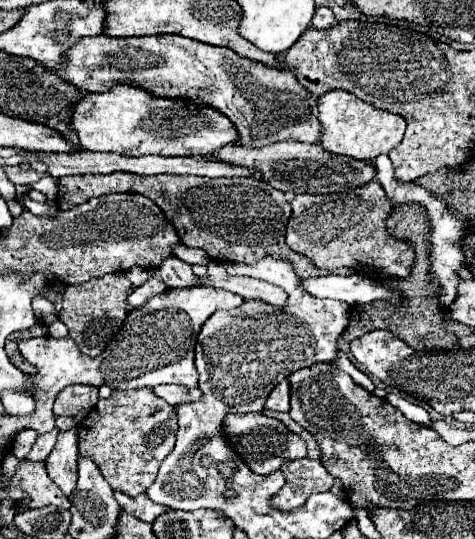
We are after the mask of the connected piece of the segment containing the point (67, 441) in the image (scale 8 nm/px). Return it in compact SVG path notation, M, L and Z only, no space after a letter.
M69 430L59 432L57 444L45 460L47 474L67 496L77 486L77 454L77 432Z

